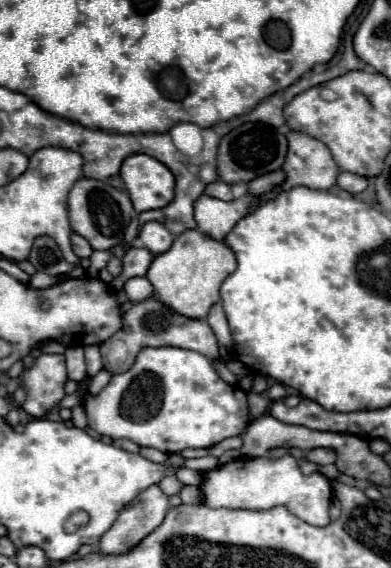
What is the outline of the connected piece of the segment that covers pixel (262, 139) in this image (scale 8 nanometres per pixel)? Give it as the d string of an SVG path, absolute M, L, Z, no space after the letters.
M246 122L234 130L230 130L218 146L218 176L226 184L250 182L262 174L280 170L286 158L288 140L276 128L262 122Z

